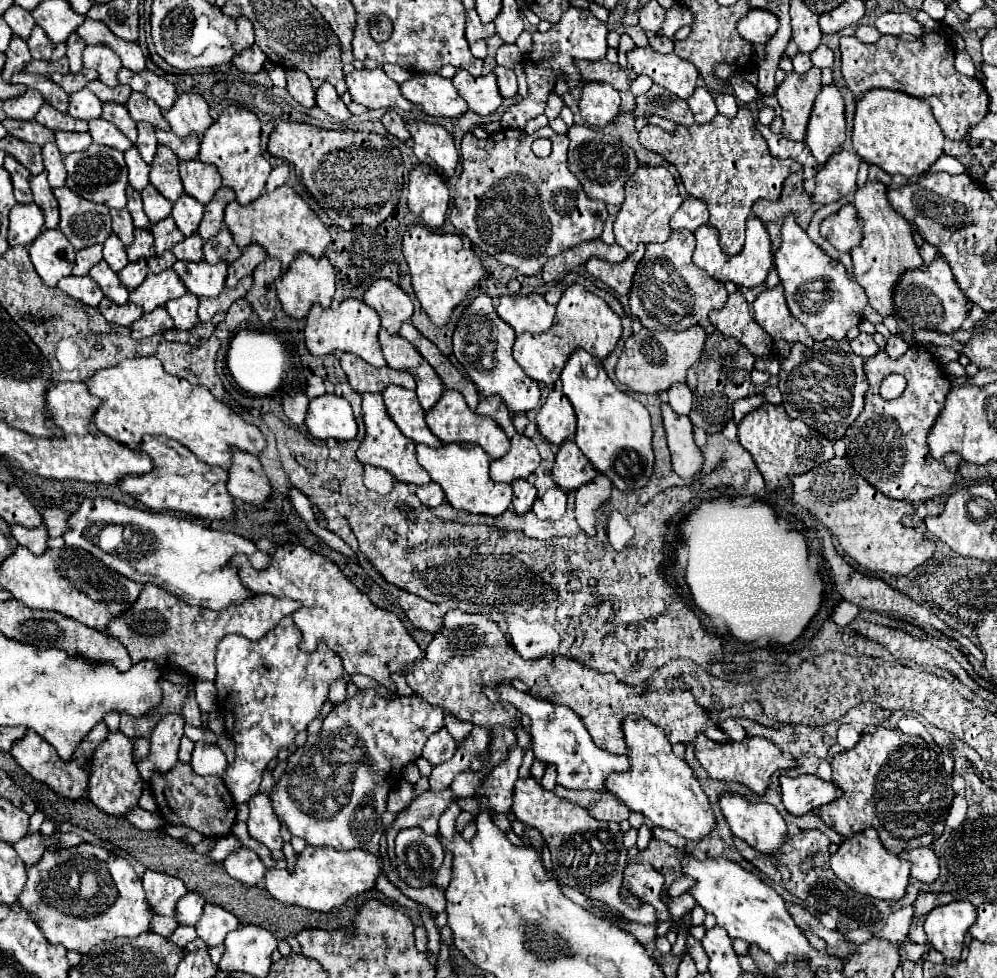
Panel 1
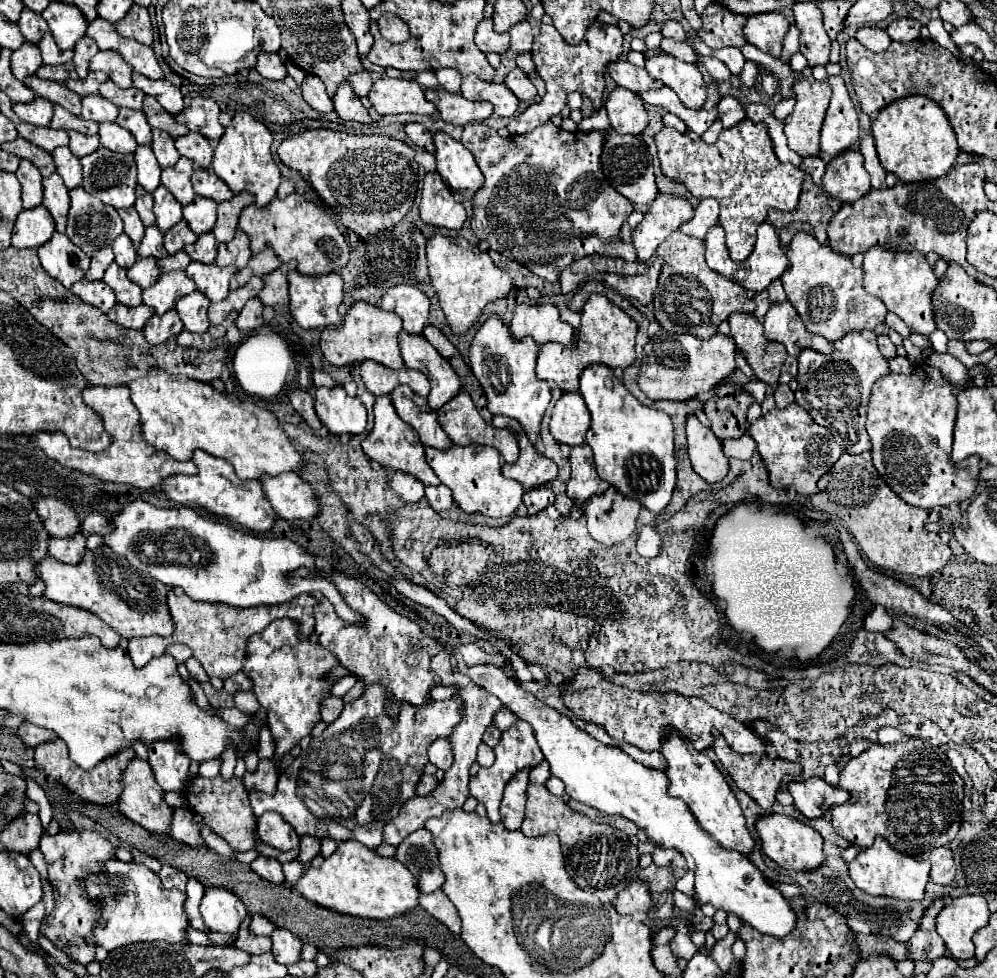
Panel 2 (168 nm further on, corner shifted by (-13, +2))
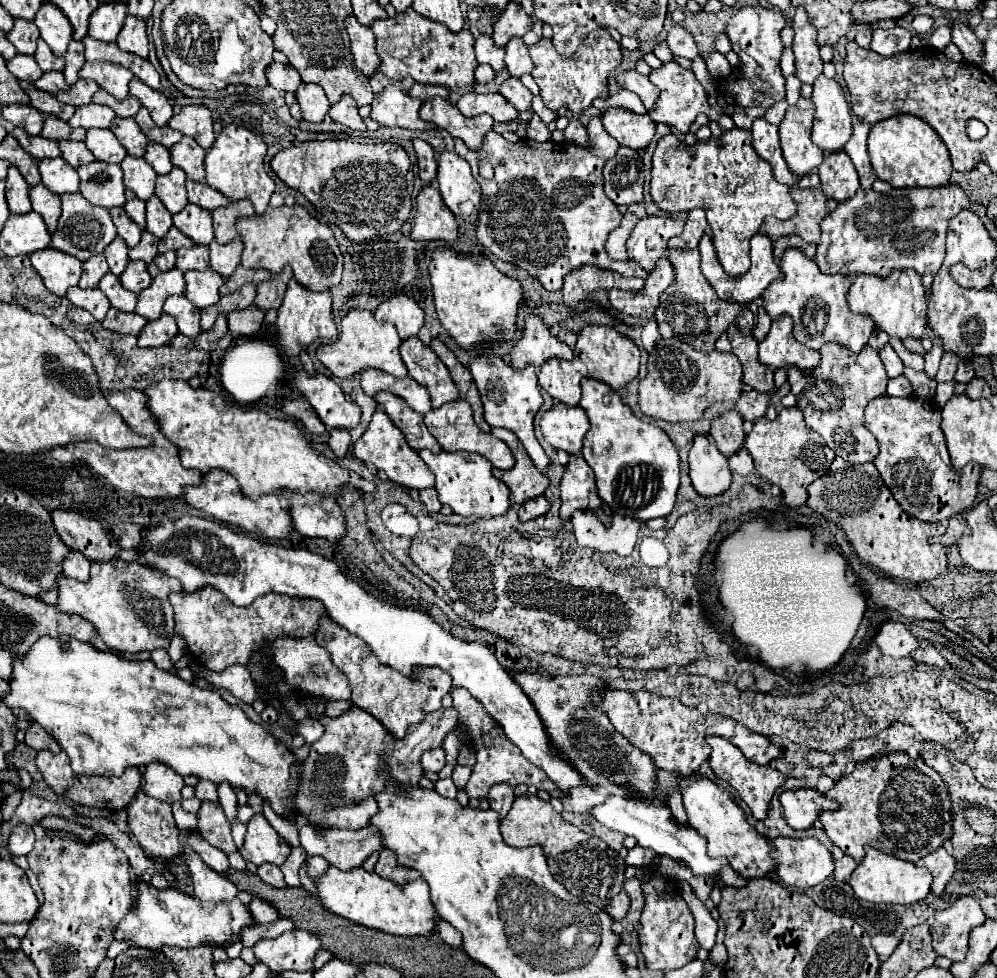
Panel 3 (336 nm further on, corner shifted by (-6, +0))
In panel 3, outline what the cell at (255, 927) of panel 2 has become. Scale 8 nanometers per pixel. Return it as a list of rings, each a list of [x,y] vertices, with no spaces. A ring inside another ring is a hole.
[[[251,900],[249,912],[251,912],[256,924],[271,923],[279,918],[277,910],[273,910],[273,906],[265,904],[265,900]]]

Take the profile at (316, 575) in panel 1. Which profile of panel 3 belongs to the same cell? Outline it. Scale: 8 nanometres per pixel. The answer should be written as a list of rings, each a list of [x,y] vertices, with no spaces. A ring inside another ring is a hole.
[[[323,616],[319,620],[319,630],[315,634],[315,640],[327,648],[333,664],[349,678],[349,684],[353,690],[351,702],[363,708],[365,712],[373,714],[397,738],[403,738],[411,724],[421,722],[429,712],[441,708],[443,696],[453,686],[451,676],[439,668],[429,668],[429,666],[413,668],[413,670],[419,670],[419,674],[405,676],[393,670],[391,666],[381,664],[365,642],[357,640],[355,636],[349,636],[349,632],[345,632],[329,616]]]

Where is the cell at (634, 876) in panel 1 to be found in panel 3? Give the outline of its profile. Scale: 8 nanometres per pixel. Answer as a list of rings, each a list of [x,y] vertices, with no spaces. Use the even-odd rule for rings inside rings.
[[[619,892],[615,898],[611,898],[609,906],[605,906],[605,912],[607,912],[613,920],[623,920],[623,918],[627,916],[627,912],[629,912],[629,904],[631,904],[629,896],[627,896],[625,892]]]

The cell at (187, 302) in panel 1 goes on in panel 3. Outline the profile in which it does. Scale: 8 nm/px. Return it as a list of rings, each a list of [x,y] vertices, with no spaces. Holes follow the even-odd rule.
[[[183,294],[181,296],[169,296],[165,300],[163,310],[175,318],[177,328],[181,334],[195,338],[201,332],[199,326],[199,310],[195,308],[195,304],[191,304]]]

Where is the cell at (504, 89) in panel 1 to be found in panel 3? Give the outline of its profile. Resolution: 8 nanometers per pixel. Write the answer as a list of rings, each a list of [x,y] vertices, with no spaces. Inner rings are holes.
[[[513,76],[507,78],[507,80],[501,84],[499,92],[501,92],[519,112],[531,108],[531,98],[533,98],[533,94],[521,84],[519,78],[513,78]]]

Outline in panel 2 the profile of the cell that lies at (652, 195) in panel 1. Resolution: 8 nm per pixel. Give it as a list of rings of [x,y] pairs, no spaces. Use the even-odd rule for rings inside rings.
[[[658,194],[658,198],[650,204],[644,214],[644,220],[636,226],[632,238],[634,248],[640,262],[648,262],[656,248],[680,228],[680,224],[688,222],[694,214],[694,208],[688,200],[676,198],[672,194]]]

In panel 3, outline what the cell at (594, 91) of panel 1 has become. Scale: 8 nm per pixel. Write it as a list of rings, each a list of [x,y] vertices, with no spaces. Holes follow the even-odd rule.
[[[609,108],[609,112],[603,112],[601,120],[605,130],[621,146],[629,146],[633,150],[647,148],[655,134],[655,124],[647,114],[635,114],[625,108]]]

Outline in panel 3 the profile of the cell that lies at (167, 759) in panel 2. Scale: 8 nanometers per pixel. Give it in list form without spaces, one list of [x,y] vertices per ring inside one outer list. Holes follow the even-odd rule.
[[[151,762],[143,776],[147,780],[147,784],[143,784],[143,792],[147,792],[149,796],[169,804],[181,800],[181,788],[185,786],[183,776],[173,772],[173,768],[169,768],[167,764]]]

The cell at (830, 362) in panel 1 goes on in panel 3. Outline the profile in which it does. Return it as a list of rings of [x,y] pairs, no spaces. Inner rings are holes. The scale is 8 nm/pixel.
[[[829,342],[829,344],[825,344],[825,350],[827,350],[827,364],[821,364],[821,366],[827,366],[827,368],[817,366],[815,370],[801,370],[797,366],[791,366],[787,370],[791,392],[797,396],[797,408],[803,412],[803,416],[807,420],[807,426],[811,430],[815,430],[817,434],[821,434],[825,438],[825,444],[837,456],[841,456],[843,460],[853,462],[853,464],[873,462],[873,458],[879,452],[879,446],[877,446],[875,436],[871,432],[867,432],[867,428],[863,426],[863,410],[865,410],[865,404],[871,398],[877,398],[877,396],[885,394],[885,386],[887,386],[887,380],[889,380],[887,372],[885,372],[885,368],[881,364],[881,358],[879,358],[877,350],[873,350],[871,346],[865,346],[857,354],[857,352],[851,352],[849,348],[845,348],[841,344]]]

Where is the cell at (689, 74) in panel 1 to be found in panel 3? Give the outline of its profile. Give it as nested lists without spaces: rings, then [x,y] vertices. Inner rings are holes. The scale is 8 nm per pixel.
[[[667,62],[657,70],[651,70],[649,80],[661,90],[661,96],[657,100],[657,108],[653,112],[649,112],[649,116],[653,118],[653,122],[663,122],[683,134],[689,132],[689,126],[695,122],[697,114],[701,112],[709,112],[707,106],[707,92],[703,90],[703,86],[697,82],[695,74],[675,62]]]

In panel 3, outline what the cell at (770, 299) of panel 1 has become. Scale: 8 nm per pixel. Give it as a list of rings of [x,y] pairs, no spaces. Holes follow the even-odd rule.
[[[779,316],[773,320],[769,334],[759,342],[759,360],[773,368],[797,366],[811,370],[819,364],[819,350],[811,350],[799,344],[793,336],[793,322],[789,316]]]

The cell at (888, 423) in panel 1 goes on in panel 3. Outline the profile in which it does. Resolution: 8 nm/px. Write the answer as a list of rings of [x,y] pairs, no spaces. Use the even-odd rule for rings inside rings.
[[[917,394],[907,398],[877,396],[865,408],[865,428],[879,442],[879,454],[873,464],[907,514],[925,522],[941,522],[973,506],[981,466],[975,462],[961,470],[951,466],[941,430],[941,410],[931,398]]]

